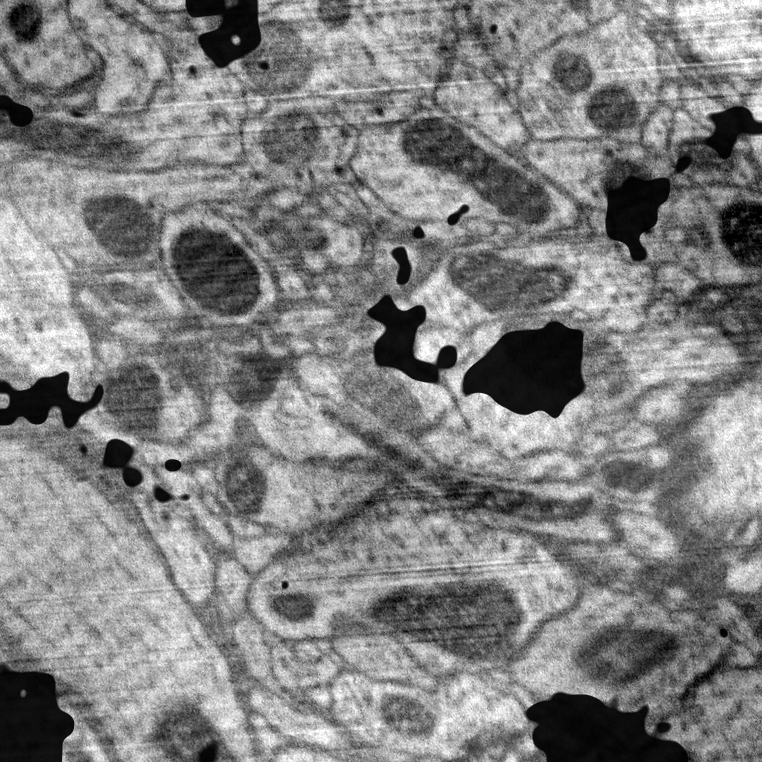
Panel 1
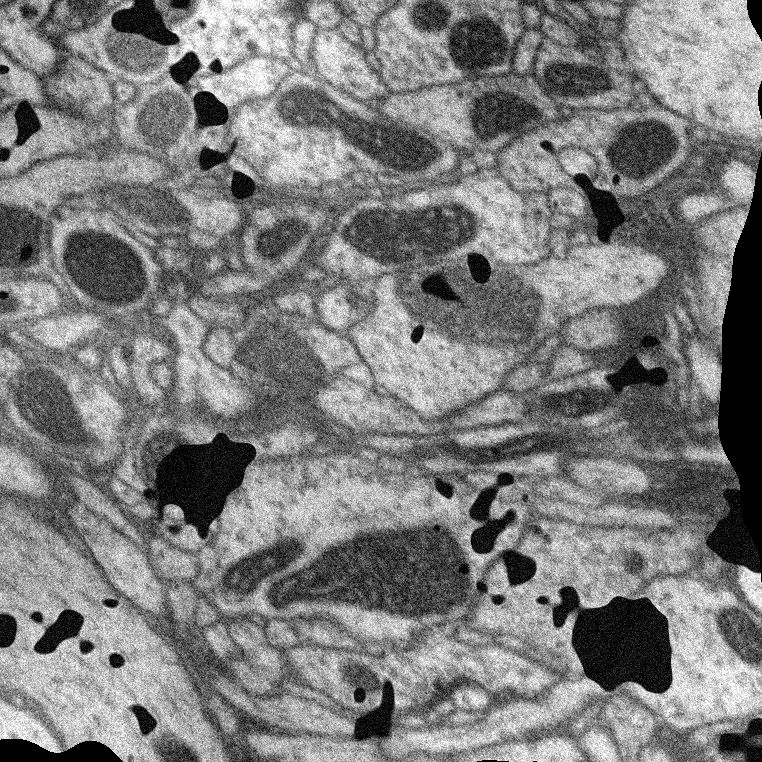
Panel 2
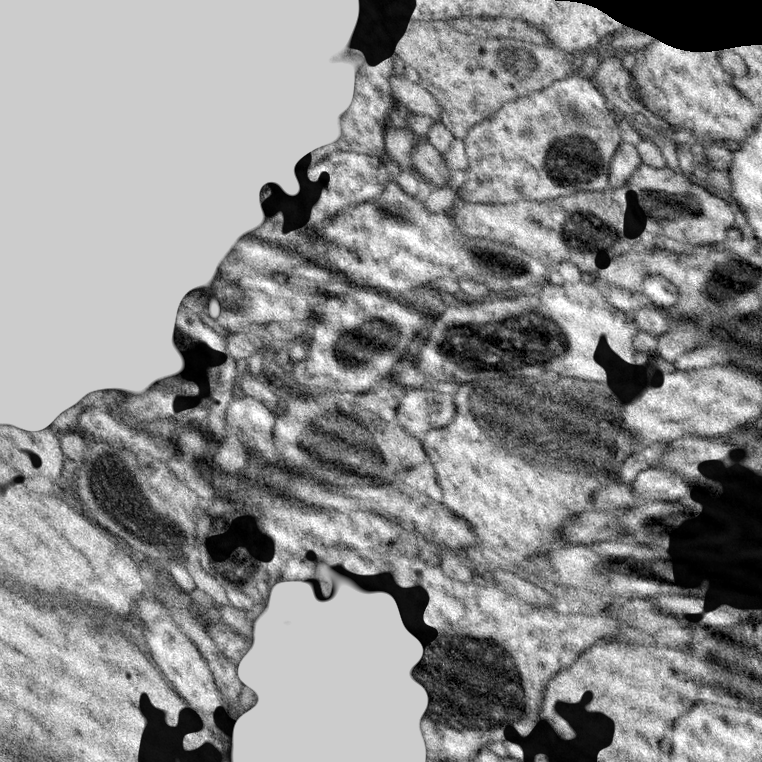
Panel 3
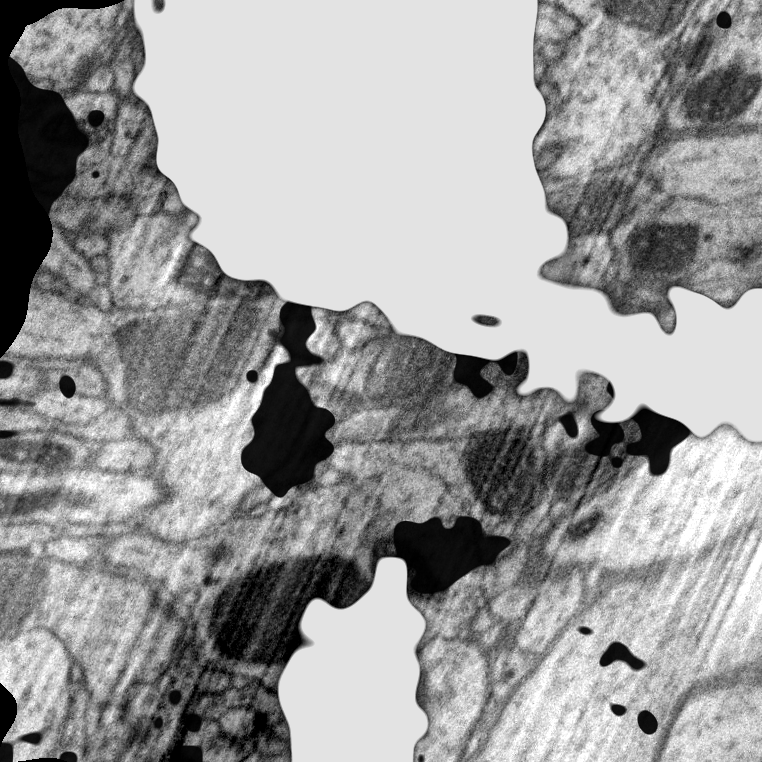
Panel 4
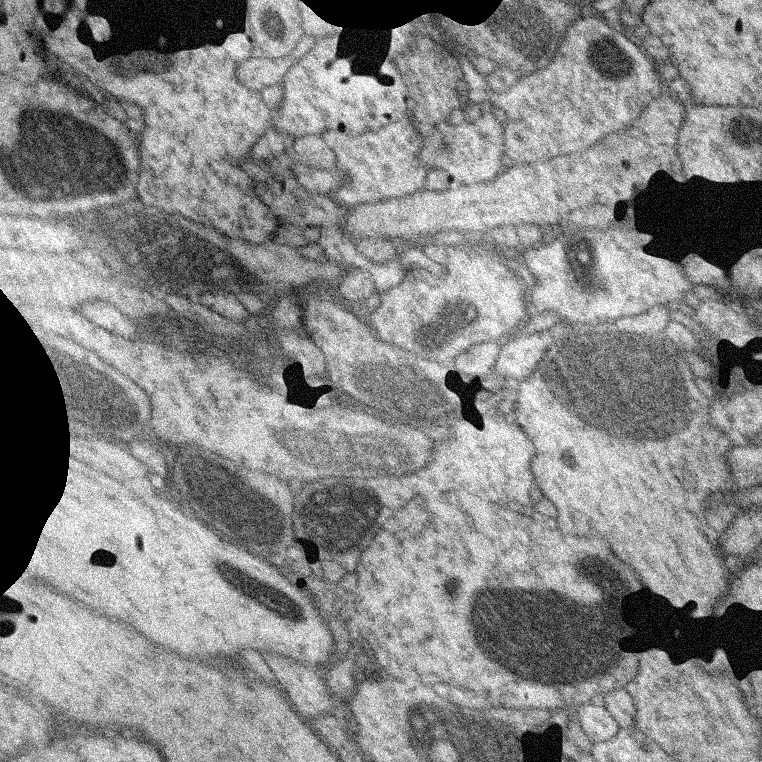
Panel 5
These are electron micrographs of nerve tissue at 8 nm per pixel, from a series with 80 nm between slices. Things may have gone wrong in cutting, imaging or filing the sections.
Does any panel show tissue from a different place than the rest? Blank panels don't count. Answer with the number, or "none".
none

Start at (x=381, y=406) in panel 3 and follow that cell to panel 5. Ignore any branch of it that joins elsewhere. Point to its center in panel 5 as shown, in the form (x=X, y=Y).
(x=480, y=362)

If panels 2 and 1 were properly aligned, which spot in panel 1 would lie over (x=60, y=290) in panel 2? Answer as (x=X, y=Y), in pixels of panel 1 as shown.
(x=165, y=286)

